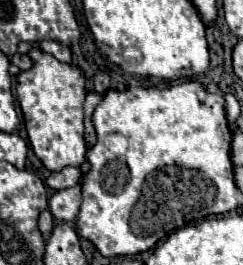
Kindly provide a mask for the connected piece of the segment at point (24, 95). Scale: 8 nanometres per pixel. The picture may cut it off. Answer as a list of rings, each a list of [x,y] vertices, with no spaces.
[[[32,47],[28,55],[32,59],[32,67],[28,71],[20,71],[20,75],[16,77],[16,95],[22,107],[30,145],[48,171],[60,171],[68,165],[80,167],[86,161],[84,141],[86,79],[82,75],[82,69],[72,63],[60,63],[52,55],[44,53],[40,47]]]

